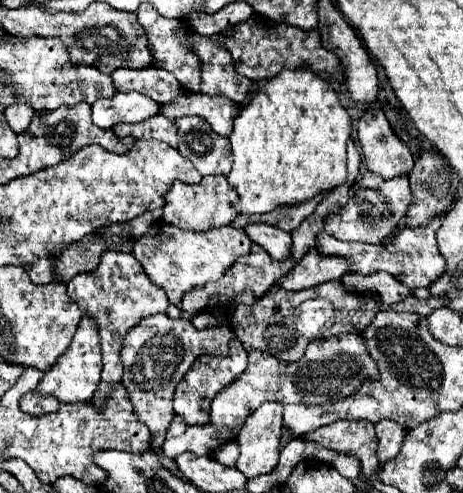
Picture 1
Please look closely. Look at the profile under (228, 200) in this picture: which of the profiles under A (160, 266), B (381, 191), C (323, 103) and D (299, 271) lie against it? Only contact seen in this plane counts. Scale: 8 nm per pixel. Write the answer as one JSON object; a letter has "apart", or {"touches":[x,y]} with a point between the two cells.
{"A":{"touches":[192,230]},"B":"apart","C":{"touches":[236,195]},"D":"apart"}

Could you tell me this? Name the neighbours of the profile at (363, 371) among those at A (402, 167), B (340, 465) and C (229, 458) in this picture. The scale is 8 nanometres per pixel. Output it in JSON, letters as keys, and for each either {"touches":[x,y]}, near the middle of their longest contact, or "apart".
{"A":"apart","B":"apart","C":{"touches":[223,444]}}

